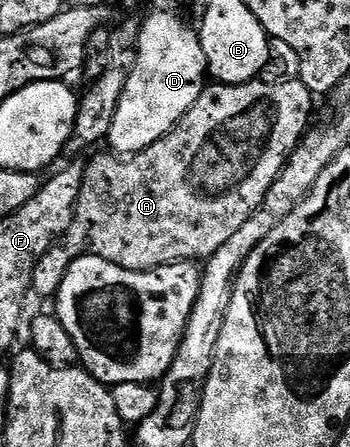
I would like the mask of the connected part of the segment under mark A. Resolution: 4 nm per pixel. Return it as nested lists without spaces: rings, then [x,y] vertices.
[[[254,79],[240,85],[208,84],[191,110],[165,136],[140,153],[120,155],[106,151],[91,162],[88,160],[67,232],[41,255],[33,271],[31,287],[45,299],[54,298],[61,279],[65,279],[65,271],[69,271],[78,257],[88,255],[103,257],[133,271],[212,257],[245,219],[261,207],[263,196],[273,187],[291,152],[312,124],[313,95],[303,81],[263,80]]]

